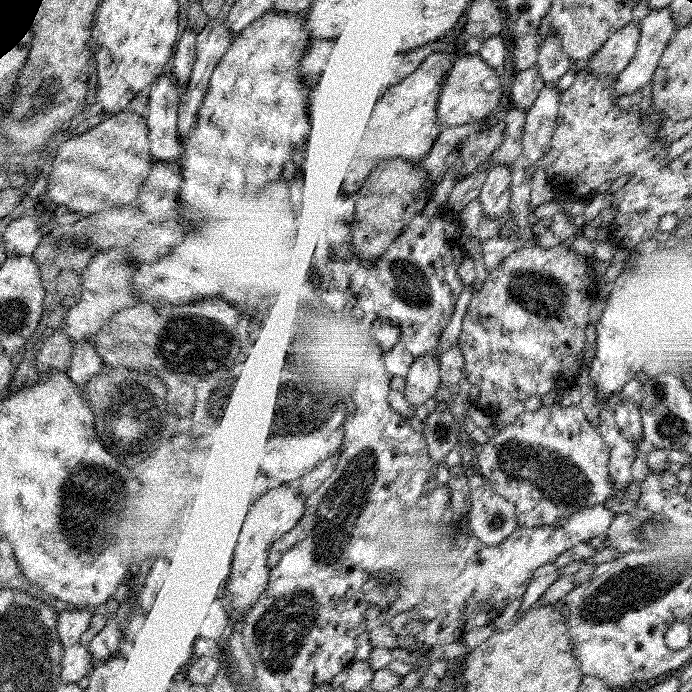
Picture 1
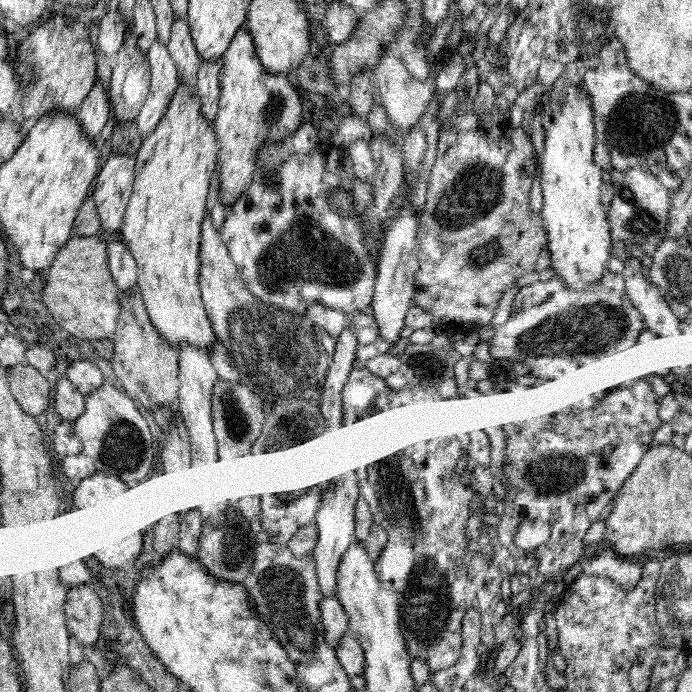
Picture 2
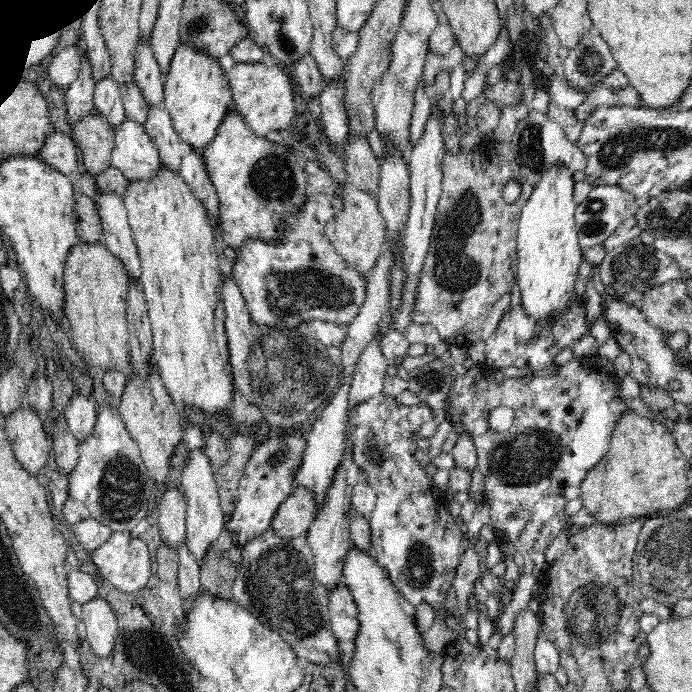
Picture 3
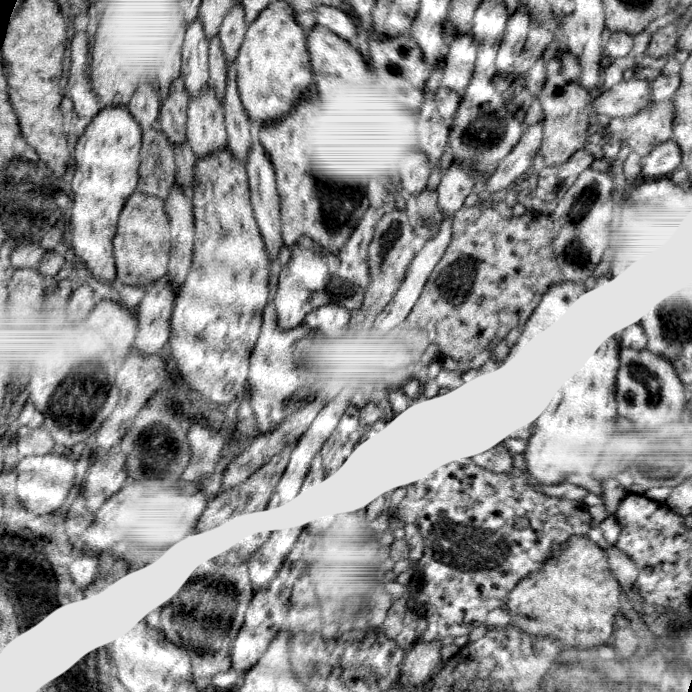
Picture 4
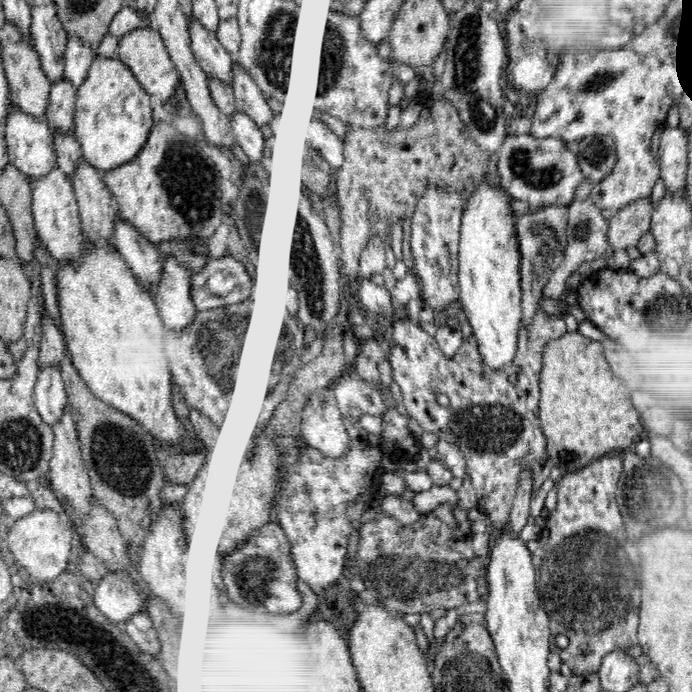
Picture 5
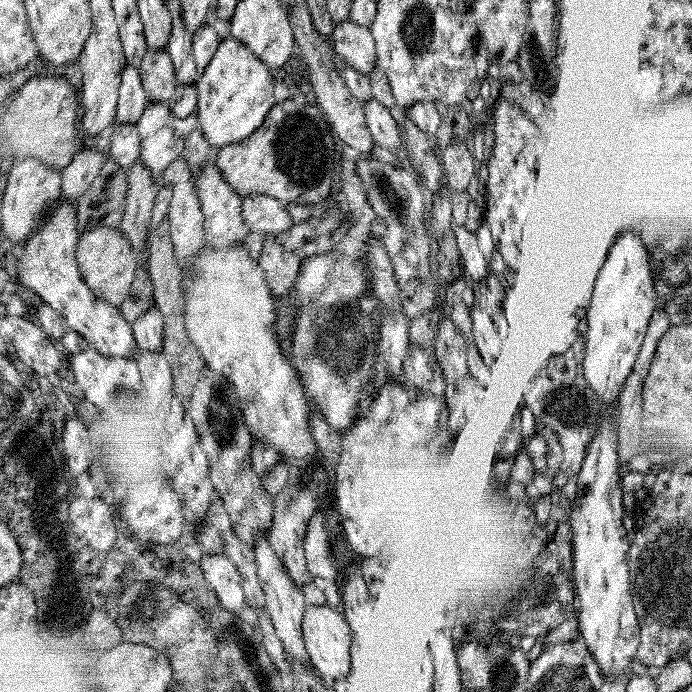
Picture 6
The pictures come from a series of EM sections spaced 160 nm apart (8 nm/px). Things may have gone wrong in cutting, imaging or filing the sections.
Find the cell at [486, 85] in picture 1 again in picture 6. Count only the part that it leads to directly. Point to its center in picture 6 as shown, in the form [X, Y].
[262, 22]

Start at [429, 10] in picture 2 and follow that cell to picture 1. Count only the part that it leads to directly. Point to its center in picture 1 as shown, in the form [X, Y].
[658, 28]

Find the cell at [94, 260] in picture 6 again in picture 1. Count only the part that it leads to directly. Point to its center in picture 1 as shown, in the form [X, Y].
[99, 168]

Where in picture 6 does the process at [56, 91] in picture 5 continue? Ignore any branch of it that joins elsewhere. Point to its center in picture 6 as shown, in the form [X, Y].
[184, 101]

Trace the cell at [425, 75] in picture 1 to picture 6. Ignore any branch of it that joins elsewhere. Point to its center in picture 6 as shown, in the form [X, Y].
[282, 157]

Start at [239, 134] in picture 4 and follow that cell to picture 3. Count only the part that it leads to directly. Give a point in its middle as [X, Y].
[158, 125]

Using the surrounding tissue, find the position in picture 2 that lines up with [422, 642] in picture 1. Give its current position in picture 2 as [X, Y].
[559, 545]

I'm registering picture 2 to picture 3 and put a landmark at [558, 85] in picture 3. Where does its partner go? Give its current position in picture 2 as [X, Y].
[563, 51]

